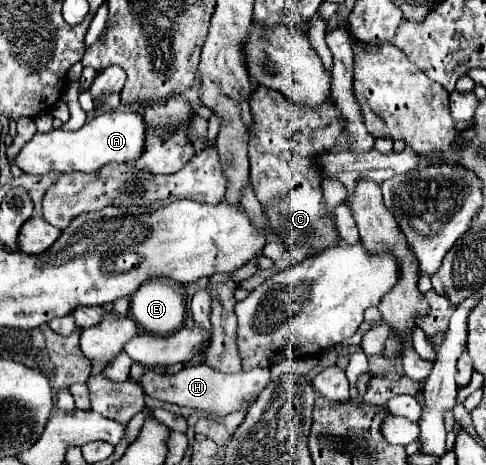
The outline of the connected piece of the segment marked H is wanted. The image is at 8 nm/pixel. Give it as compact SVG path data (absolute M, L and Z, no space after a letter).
M186 366L176 374L158 374L158 372L146 372L142 378L128 378L130 382L142 386L142 390L158 400L170 402L170 404L178 404L178 406L186 406L192 410L200 410L200 412L216 412L220 416L226 416L234 410L242 408L242 400L244 398L252 398L258 396L260 392L271 381L271 373L268 368L255 368L250 372L238 372L238 374L222 374L216 372L208 366Z

